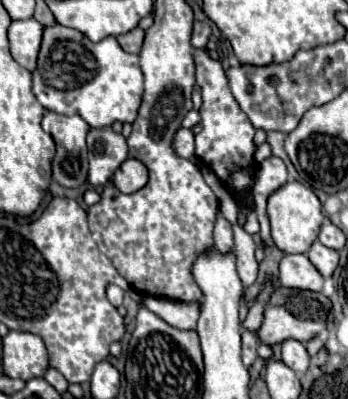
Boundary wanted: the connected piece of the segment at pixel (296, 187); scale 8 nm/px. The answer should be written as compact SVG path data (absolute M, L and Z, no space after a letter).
M288 182L280 190L272 192L268 198L266 214L272 228L272 240L284 254L298 254L298 252L304 254L312 246L312 242L318 238L320 224L324 218L318 196L300 182Z

